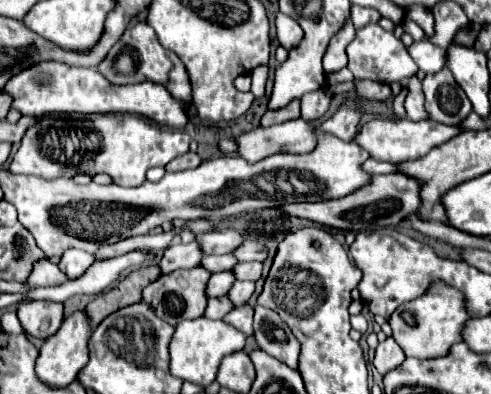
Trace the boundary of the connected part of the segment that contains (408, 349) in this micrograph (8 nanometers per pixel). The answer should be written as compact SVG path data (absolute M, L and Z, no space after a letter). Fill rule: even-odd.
M432 284L424 296L410 300L408 304L400 304L390 318L392 336L400 344L406 356L416 358L436 358L448 354L448 348L454 342L462 340L464 324L468 322L468 312L464 304L464 296L456 292L456 288L448 288L448 284Z

